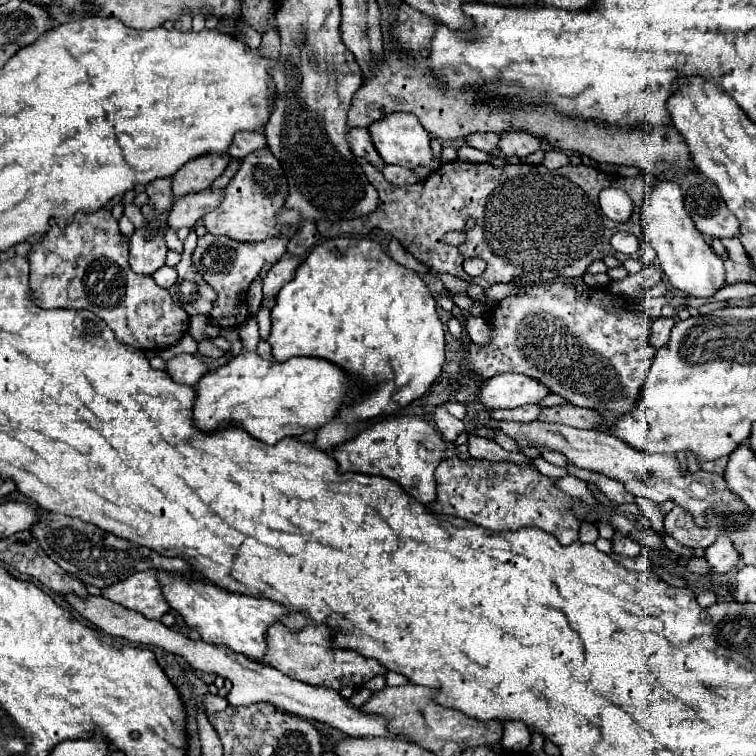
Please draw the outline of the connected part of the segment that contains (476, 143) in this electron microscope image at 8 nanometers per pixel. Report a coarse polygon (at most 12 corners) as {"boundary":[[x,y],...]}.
{"boundary":[[495,132],[471,134],[469,146],[485,152],[499,148]]}

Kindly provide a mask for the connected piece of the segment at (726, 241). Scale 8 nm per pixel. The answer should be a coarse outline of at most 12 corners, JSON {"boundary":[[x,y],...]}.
{"boundary":[[723,238],[729,258],[739,264],[751,262],[737,238]]}

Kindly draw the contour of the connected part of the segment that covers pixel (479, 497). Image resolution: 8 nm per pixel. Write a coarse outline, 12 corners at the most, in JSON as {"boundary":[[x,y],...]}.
{"boundary":[[443,460],[429,508],[573,544],[571,496],[533,466]]}

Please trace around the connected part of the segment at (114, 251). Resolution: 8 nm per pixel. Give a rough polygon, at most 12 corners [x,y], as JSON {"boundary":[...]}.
{"boundary":[[111,212],[79,214],[29,252],[41,308],[85,308],[137,350],[189,316],[129,268]]}

